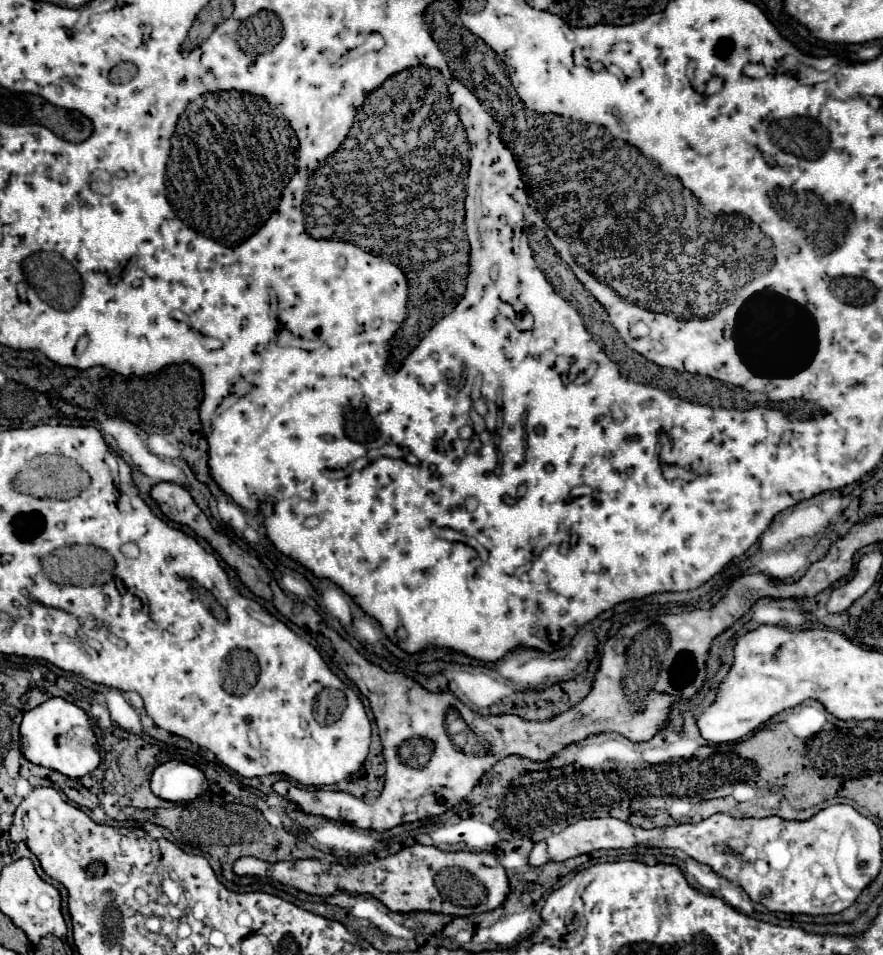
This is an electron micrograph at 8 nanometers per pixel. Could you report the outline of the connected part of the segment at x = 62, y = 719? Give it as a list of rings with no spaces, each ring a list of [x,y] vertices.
[[[52,697],[42,705],[24,713],[20,725],[20,747],[22,747],[22,755],[30,763],[46,769],[54,769],[72,779],[88,775],[100,763],[96,735],[90,727],[88,715],[80,707],[60,697]]]

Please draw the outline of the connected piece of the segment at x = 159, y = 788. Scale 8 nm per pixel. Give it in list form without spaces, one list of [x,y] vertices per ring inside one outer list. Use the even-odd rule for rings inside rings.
[[[168,761],[154,769],[150,787],[156,797],[172,803],[182,803],[204,795],[208,781],[204,773],[192,765]]]

